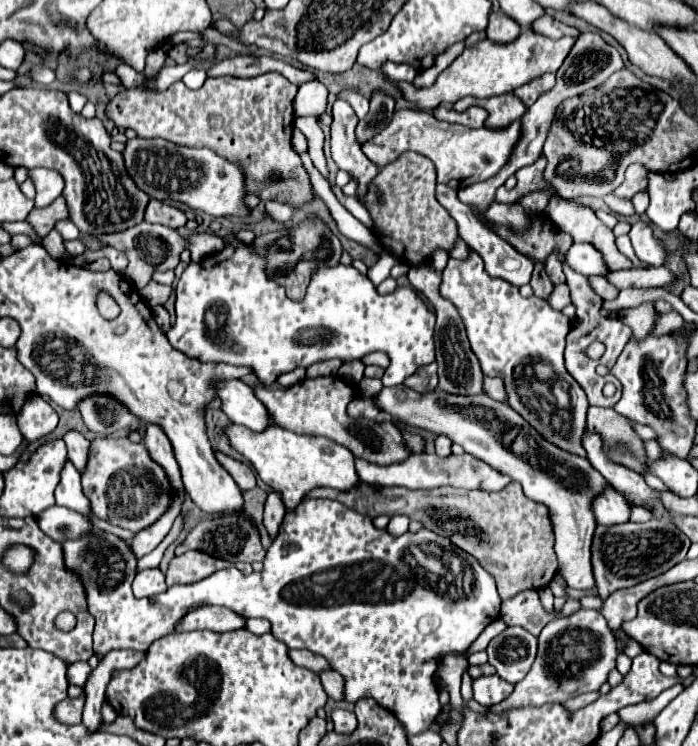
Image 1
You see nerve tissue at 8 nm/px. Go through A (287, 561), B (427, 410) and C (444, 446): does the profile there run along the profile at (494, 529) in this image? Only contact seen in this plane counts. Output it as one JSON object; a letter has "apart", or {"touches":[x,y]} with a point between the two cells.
{"A":{"touches":[341,504]},"B":{"touches":[549,519]},"C":"apart"}

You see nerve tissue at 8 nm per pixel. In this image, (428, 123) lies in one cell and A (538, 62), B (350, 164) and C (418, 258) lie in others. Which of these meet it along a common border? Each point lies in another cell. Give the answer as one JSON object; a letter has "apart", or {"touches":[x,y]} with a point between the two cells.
{"A":{"touches":[424,110]},"B":{"touches":[368,157]},"C":{"touches":[416,153]}}

